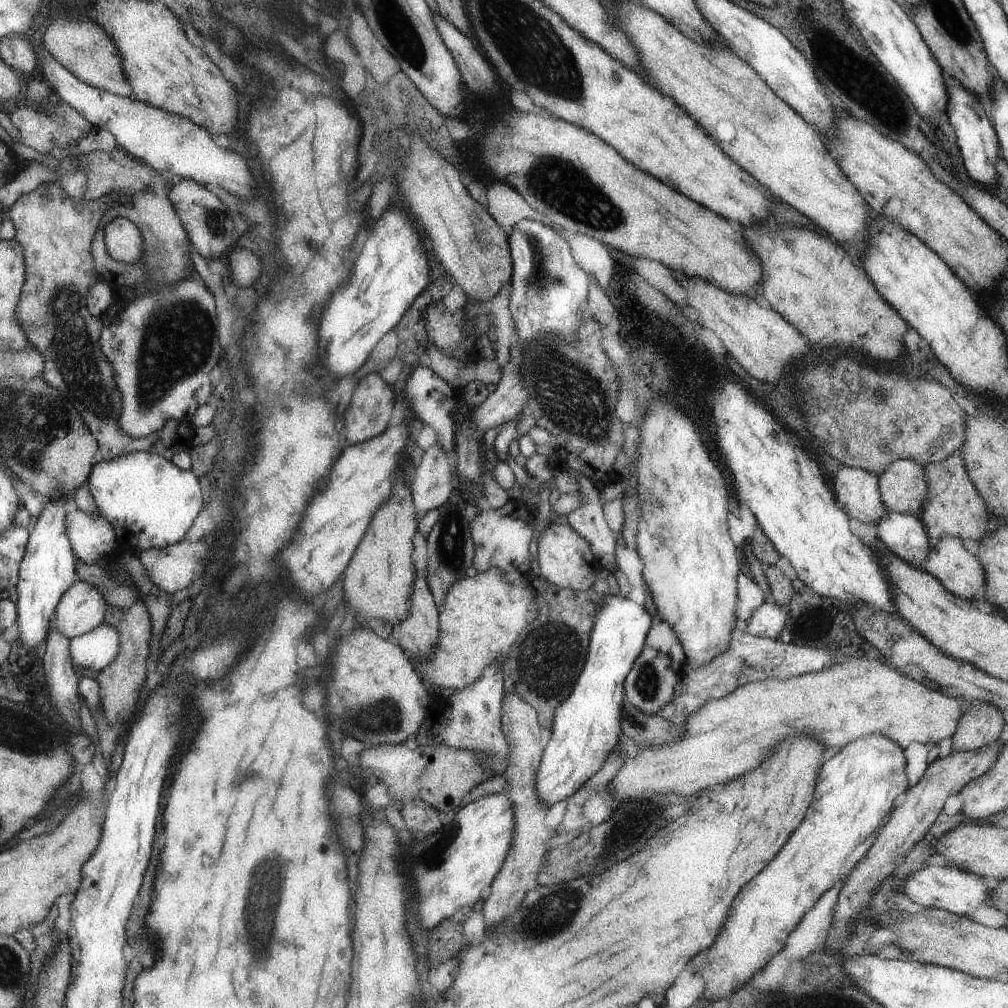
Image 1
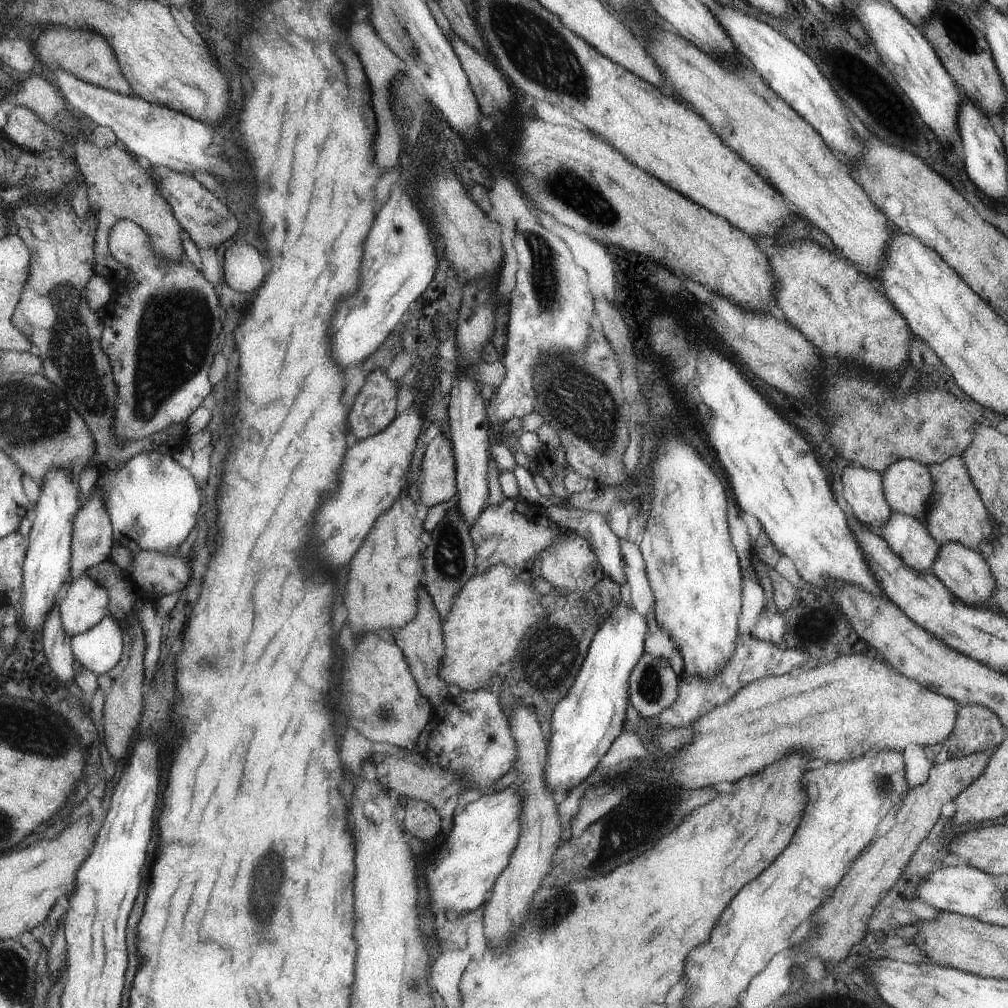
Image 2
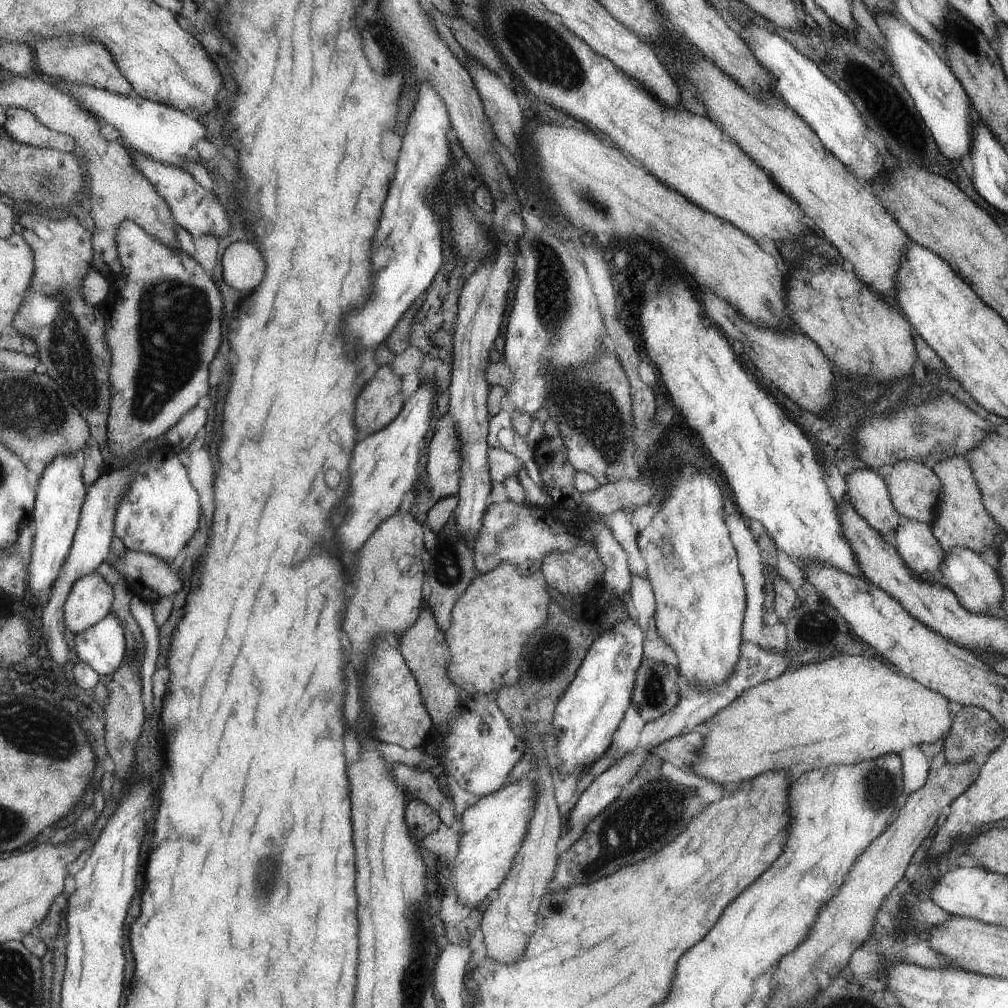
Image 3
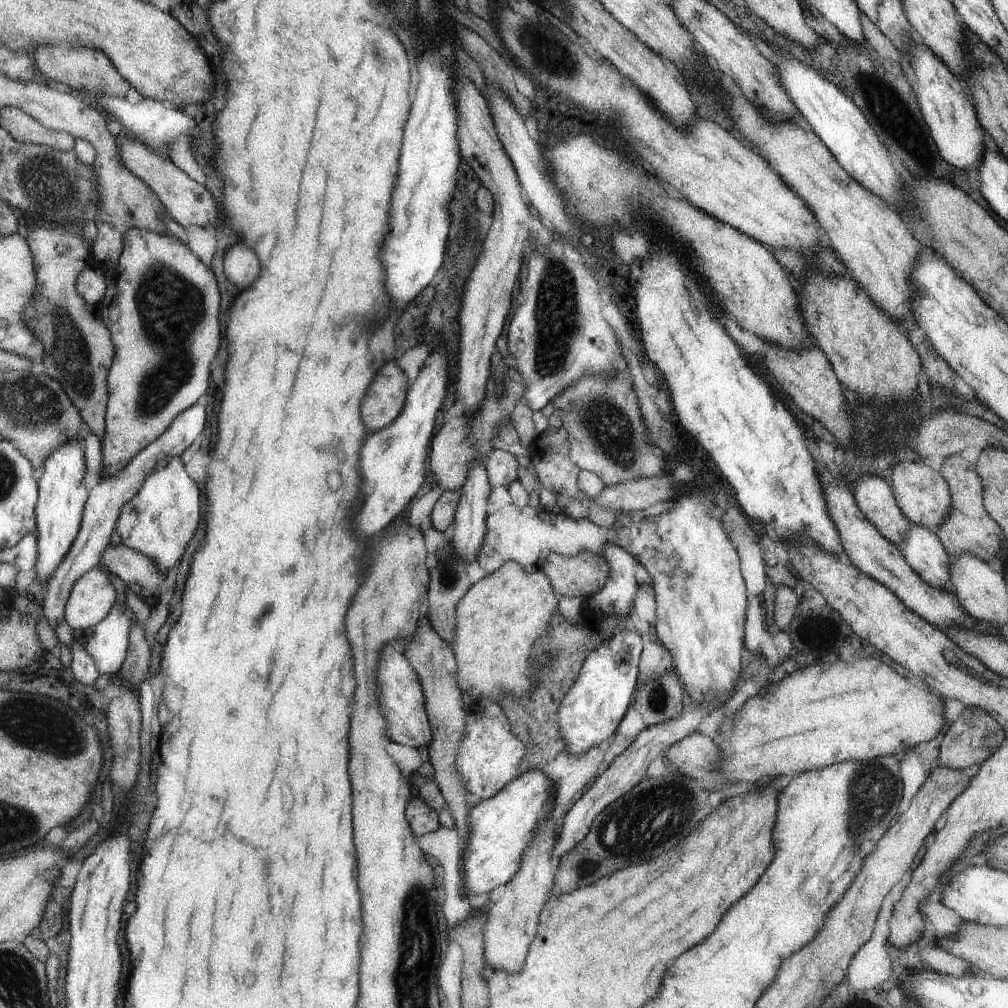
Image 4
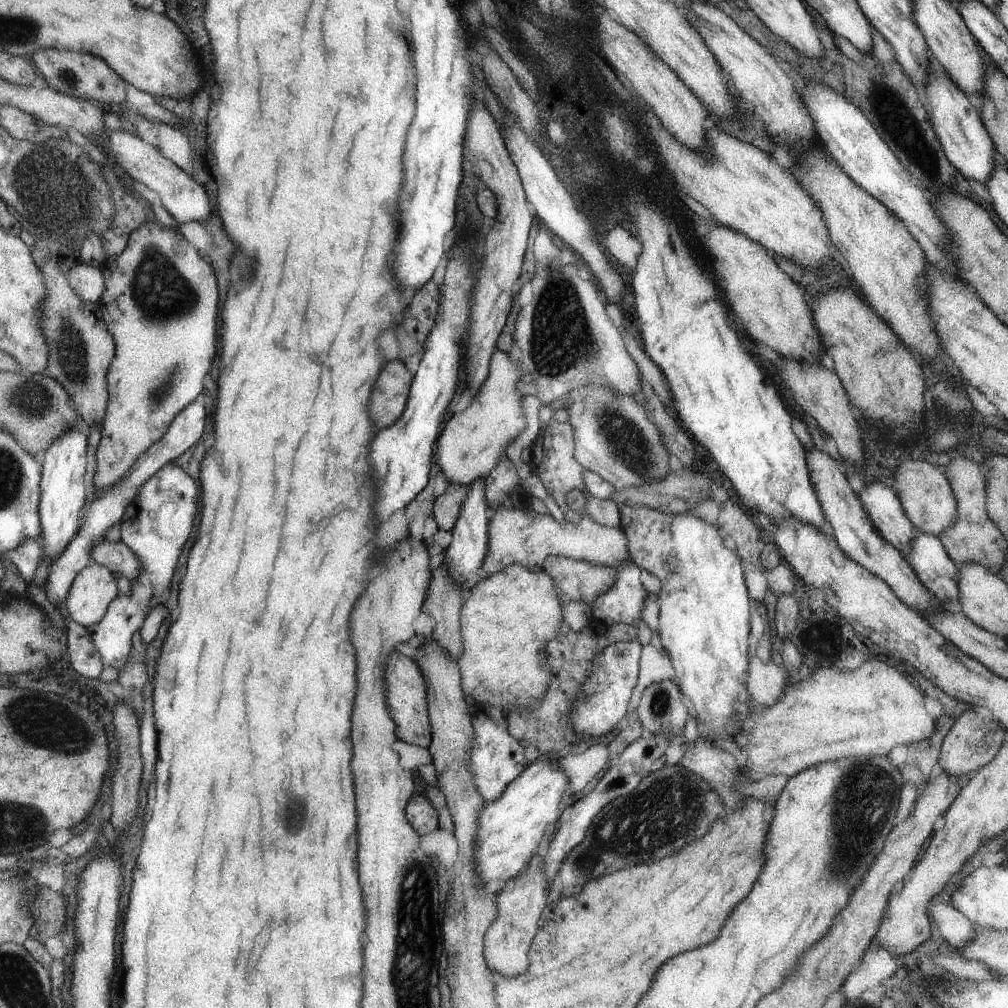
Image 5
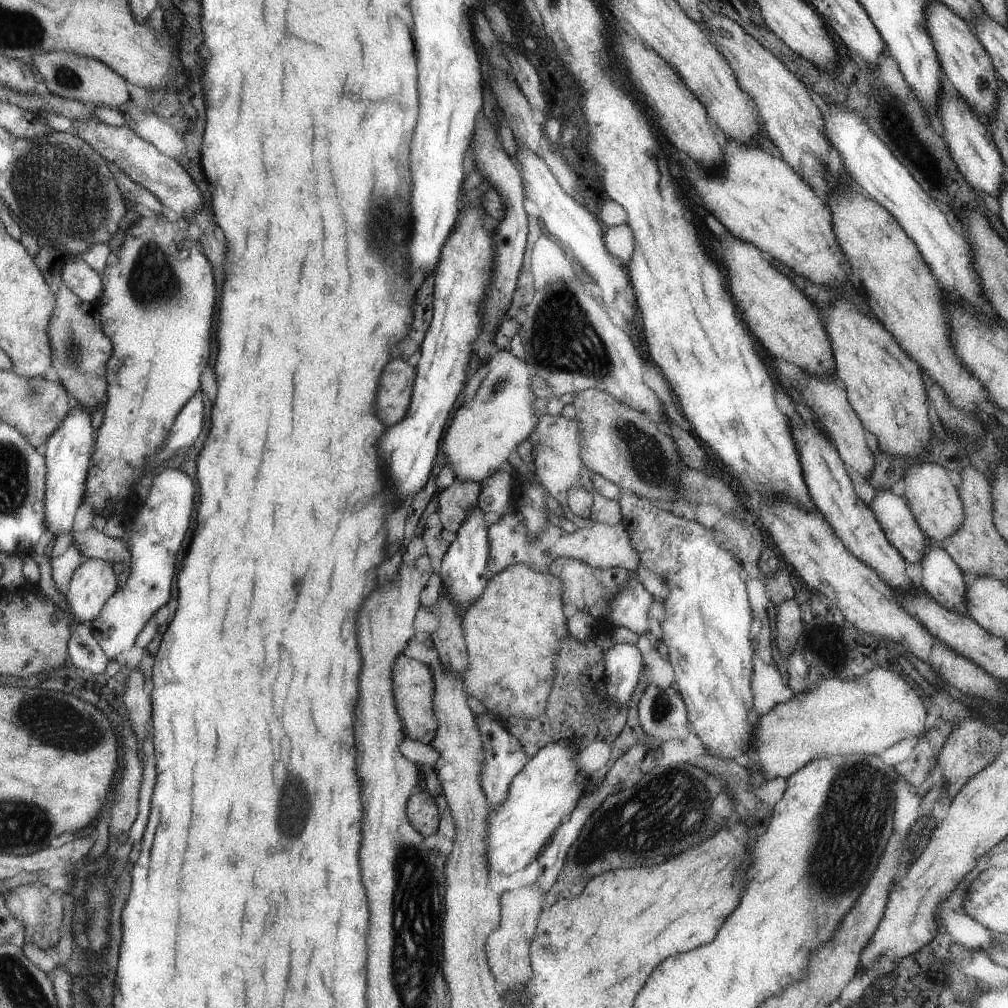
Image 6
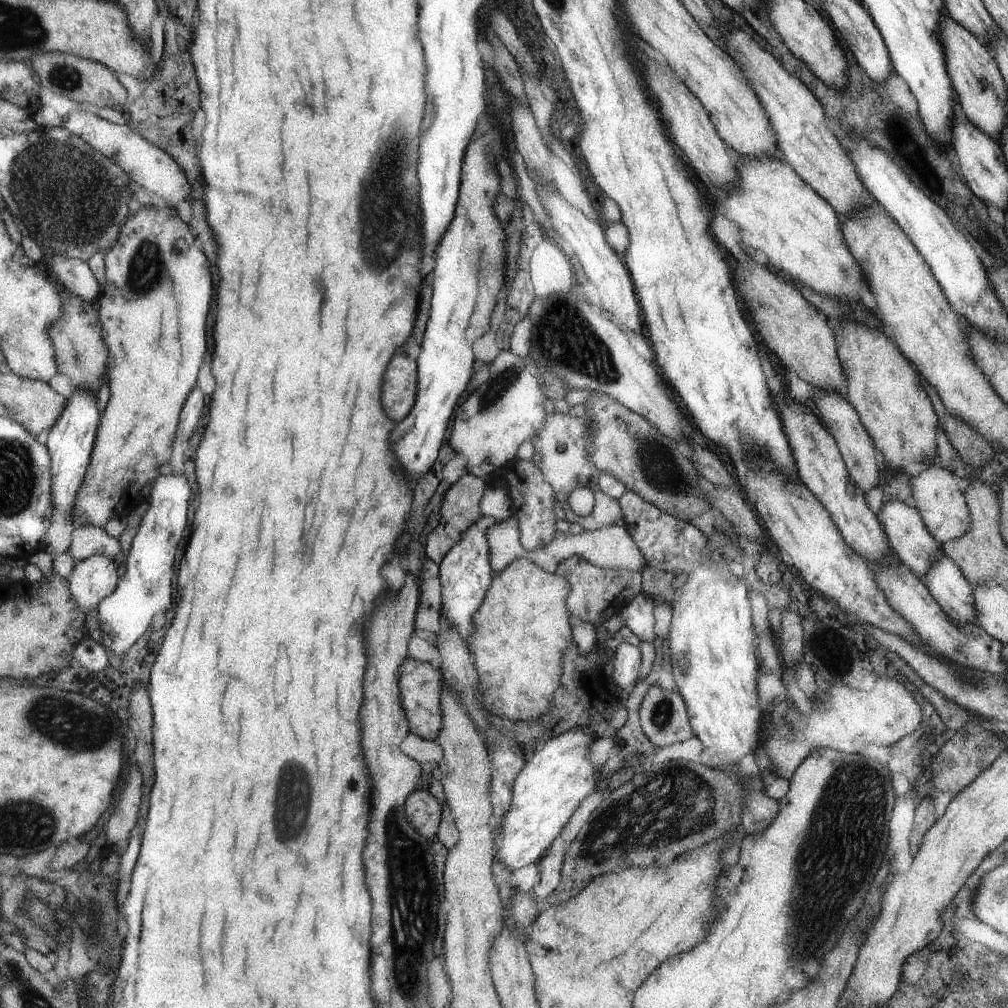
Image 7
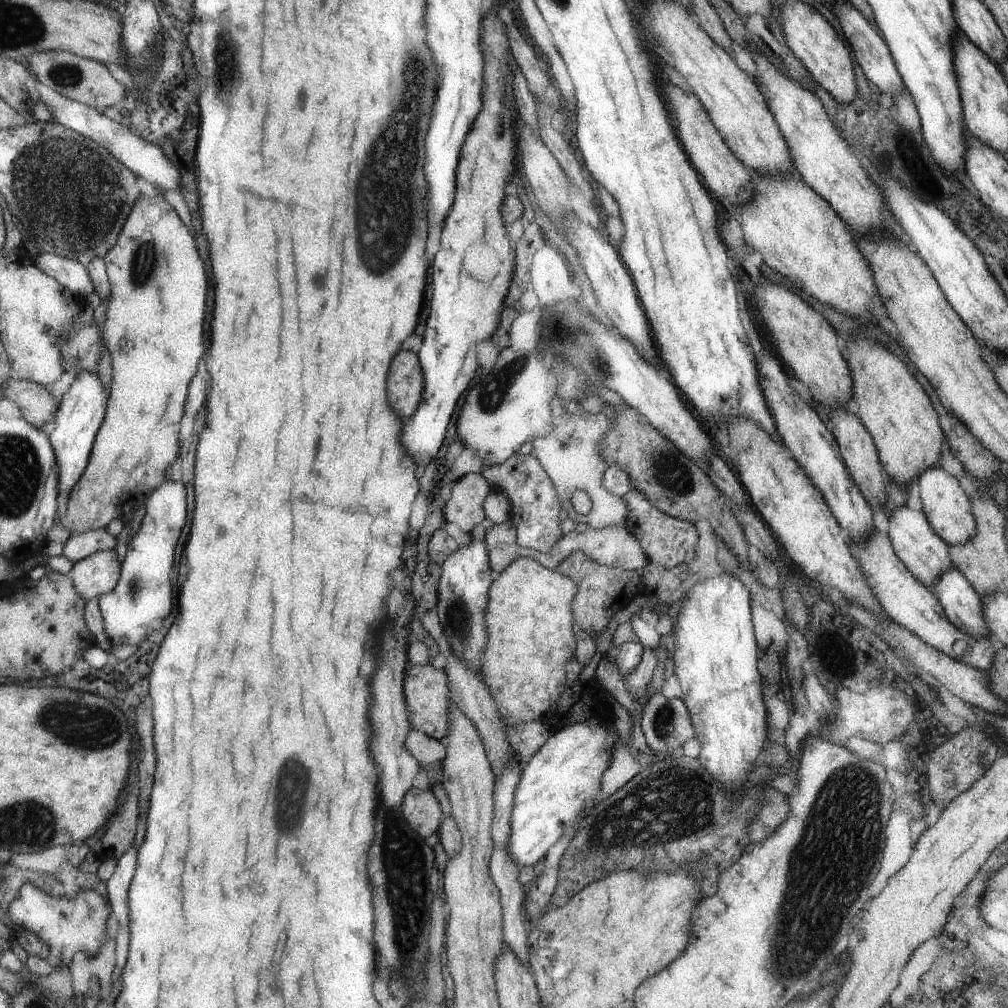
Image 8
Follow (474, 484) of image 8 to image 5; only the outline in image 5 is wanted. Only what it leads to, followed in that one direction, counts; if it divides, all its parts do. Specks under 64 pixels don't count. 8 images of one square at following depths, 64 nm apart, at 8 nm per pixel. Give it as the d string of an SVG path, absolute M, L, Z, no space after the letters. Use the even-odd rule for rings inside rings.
M448 485L446 490L441 492L433 503L431 515L439 529L453 530L467 494L468 486L456 485Z

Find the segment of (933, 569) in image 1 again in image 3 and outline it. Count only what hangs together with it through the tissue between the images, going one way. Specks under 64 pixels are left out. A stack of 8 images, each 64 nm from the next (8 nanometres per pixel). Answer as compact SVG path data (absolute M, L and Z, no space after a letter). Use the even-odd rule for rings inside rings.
M961 548L950 549L943 554L940 566L939 582L959 600L961 606L973 613L1002 615L1003 583L995 570L985 564L974 551Z

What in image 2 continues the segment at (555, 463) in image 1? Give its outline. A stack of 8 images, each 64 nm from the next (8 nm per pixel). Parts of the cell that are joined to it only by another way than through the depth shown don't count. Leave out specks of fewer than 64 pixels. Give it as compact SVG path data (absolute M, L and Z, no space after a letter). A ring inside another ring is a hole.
M561 505L547 507L546 512L548 520L559 530L570 531L587 540L603 568L603 574L615 583L626 582L618 538L609 530L605 515L598 511L567 509Z

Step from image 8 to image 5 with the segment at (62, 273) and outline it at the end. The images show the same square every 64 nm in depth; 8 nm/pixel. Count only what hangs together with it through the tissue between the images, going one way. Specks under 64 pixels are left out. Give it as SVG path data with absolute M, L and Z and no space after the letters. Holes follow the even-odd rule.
M82 263L69 274L70 286L84 302L99 303L106 292L106 279L101 268Z

